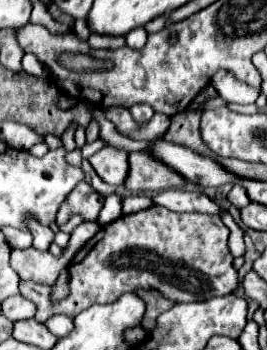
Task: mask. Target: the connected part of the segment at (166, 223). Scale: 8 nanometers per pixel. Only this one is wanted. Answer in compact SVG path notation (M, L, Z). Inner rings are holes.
M151 205L145 211L123 215L113 223L103 225L101 231L79 249L69 265L71 293L61 303L53 305L49 301L47 285L21 281L19 289L23 297L37 305L35 319L41 323L55 313L75 319L91 303L111 303L137 287L157 289L177 303L223 297L233 293L239 285L227 239L229 229L219 215L173 213L165 207Z

